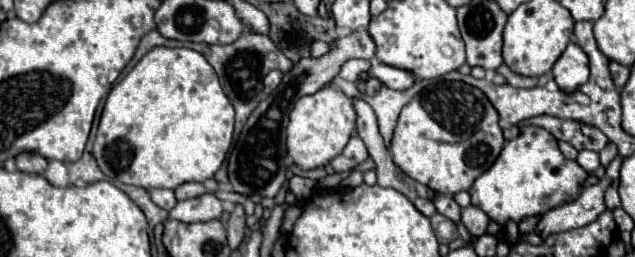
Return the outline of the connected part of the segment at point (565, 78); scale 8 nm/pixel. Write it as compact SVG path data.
M569 43L563 55L557 59L553 65L553 77L555 83L567 93L575 91L589 79L589 59L577 43Z

